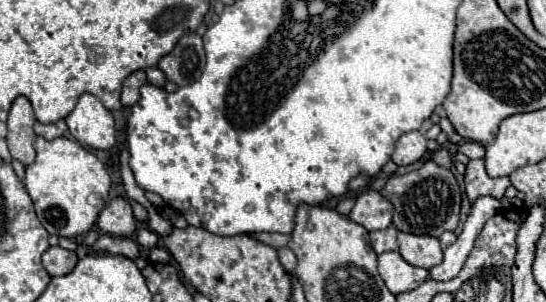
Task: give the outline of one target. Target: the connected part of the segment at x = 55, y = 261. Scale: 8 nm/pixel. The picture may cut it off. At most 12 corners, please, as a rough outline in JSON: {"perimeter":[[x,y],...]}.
{"perimeter":[[53,246],[43,254],[51,276],[65,276],[77,266],[77,254]]}

